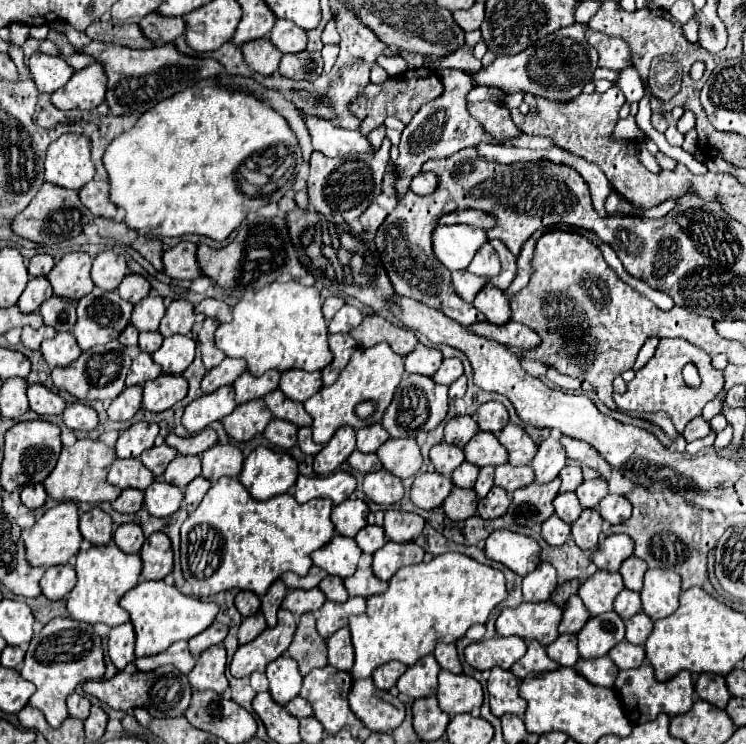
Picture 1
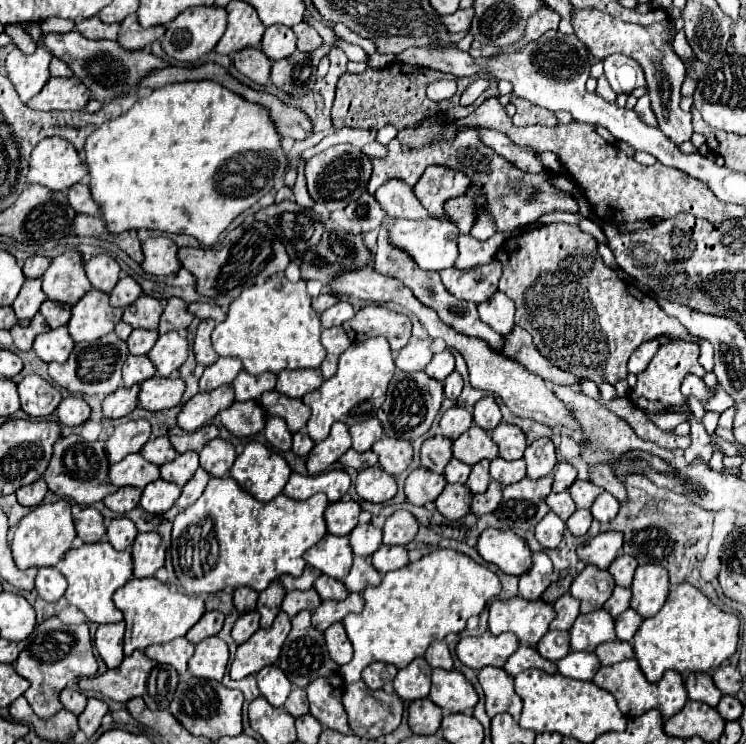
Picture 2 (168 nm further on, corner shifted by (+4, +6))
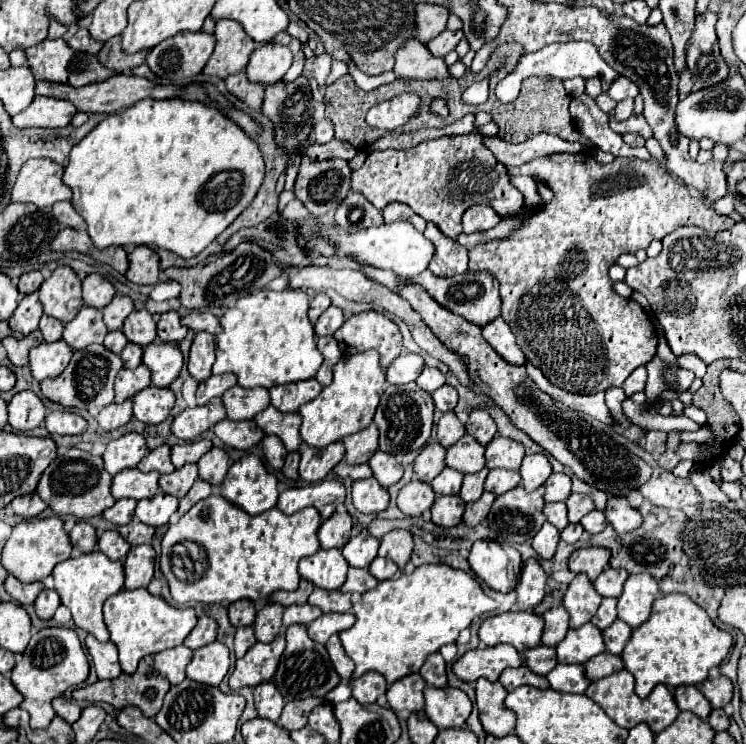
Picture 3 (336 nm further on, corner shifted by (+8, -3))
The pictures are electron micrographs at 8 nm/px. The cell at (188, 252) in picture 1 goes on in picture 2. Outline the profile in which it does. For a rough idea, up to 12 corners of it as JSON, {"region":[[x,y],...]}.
{"region":[[167,237],[143,241],[143,271],[173,275],[177,245]]}

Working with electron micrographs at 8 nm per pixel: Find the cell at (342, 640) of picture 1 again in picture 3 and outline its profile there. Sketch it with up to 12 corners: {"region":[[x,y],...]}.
{"region":[[333,634],[327,646],[337,674],[349,680],[353,660],[345,654],[339,636]]}

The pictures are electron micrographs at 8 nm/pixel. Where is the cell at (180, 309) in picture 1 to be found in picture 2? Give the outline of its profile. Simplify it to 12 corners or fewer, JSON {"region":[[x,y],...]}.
{"region":[[179,297],[167,299],[159,333],[187,329],[193,315]]}

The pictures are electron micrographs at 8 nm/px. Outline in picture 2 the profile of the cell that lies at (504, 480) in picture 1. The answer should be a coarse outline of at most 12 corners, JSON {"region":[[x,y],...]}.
{"region":[[491,461],[491,479],[511,485],[525,477],[525,461]]}

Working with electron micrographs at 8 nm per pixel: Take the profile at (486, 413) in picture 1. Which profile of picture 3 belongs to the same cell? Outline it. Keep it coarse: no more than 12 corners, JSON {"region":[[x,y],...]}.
{"region":[[473,410],[467,434],[479,444],[489,444],[497,426],[489,412]]}

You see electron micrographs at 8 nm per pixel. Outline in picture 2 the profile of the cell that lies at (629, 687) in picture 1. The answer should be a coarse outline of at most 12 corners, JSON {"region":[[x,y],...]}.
{"region":[[635,659],[593,677],[625,717],[649,709],[663,719],[687,703],[681,675],[649,683]]}

